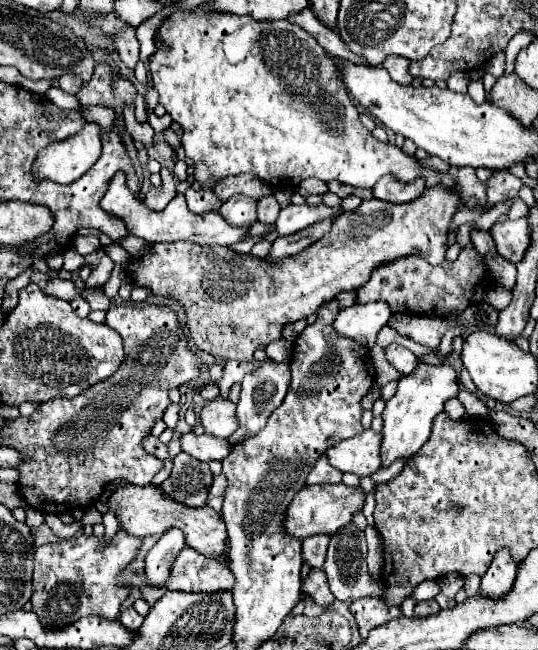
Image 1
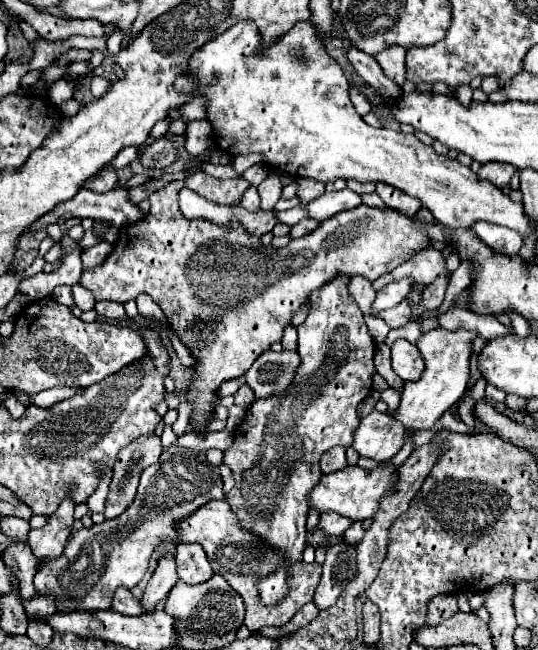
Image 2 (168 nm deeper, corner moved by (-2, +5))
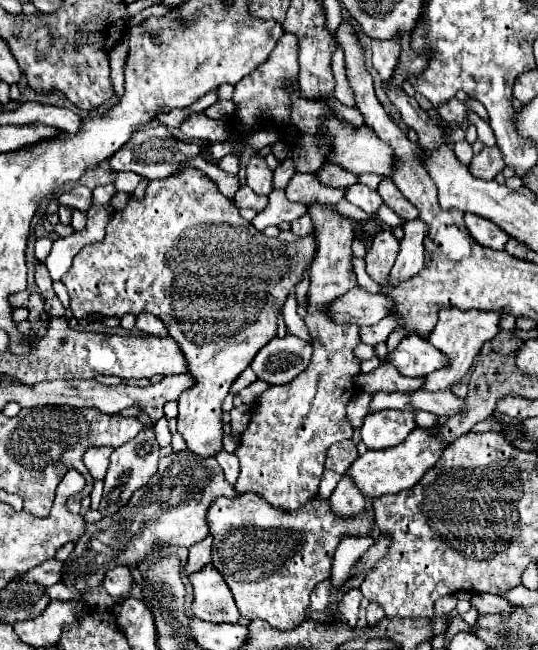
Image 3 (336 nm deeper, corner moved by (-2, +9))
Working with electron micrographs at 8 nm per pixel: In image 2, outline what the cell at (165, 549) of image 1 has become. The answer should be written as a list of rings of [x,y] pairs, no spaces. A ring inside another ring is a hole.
[[[170,557],[160,559],[158,569],[154,571],[154,575],[148,581],[148,587],[144,589],[144,595],[140,599],[140,605],[144,607],[144,613],[152,613],[154,607],[162,599],[166,599],[168,591],[176,585],[176,581],[178,581],[178,575],[176,575],[176,563],[174,563],[174,559],[170,559]]]

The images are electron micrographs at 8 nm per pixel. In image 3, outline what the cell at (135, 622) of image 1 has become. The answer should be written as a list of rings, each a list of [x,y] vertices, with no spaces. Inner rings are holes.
[[[114,567],[104,579],[104,589],[112,595],[114,601],[128,597],[132,589],[132,573],[126,567]]]

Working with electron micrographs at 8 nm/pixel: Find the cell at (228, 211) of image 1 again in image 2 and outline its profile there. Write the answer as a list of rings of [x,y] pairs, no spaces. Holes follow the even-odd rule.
[[[248,187],[248,189],[246,189],[240,205],[242,205],[244,209],[248,209],[248,211],[258,211],[258,209],[260,209],[260,197],[258,197],[256,187]]]

